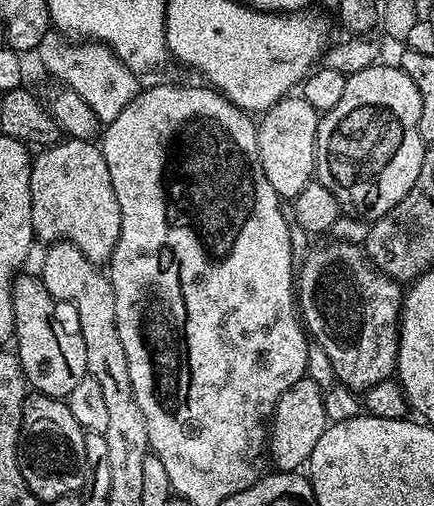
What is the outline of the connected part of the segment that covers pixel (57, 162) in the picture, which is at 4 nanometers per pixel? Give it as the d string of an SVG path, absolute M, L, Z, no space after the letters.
M66 138L38 153L30 165L35 237L39 241L75 244L92 263L105 265L120 238L120 202L116 202L101 147L88 140Z

